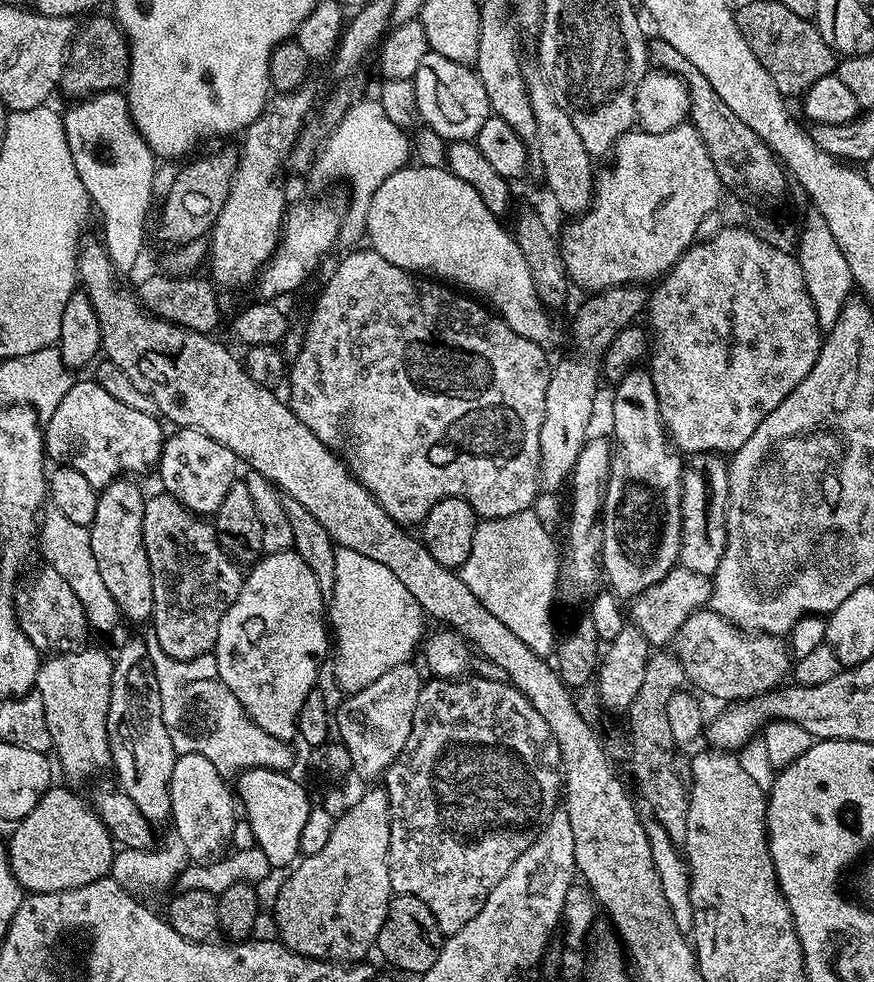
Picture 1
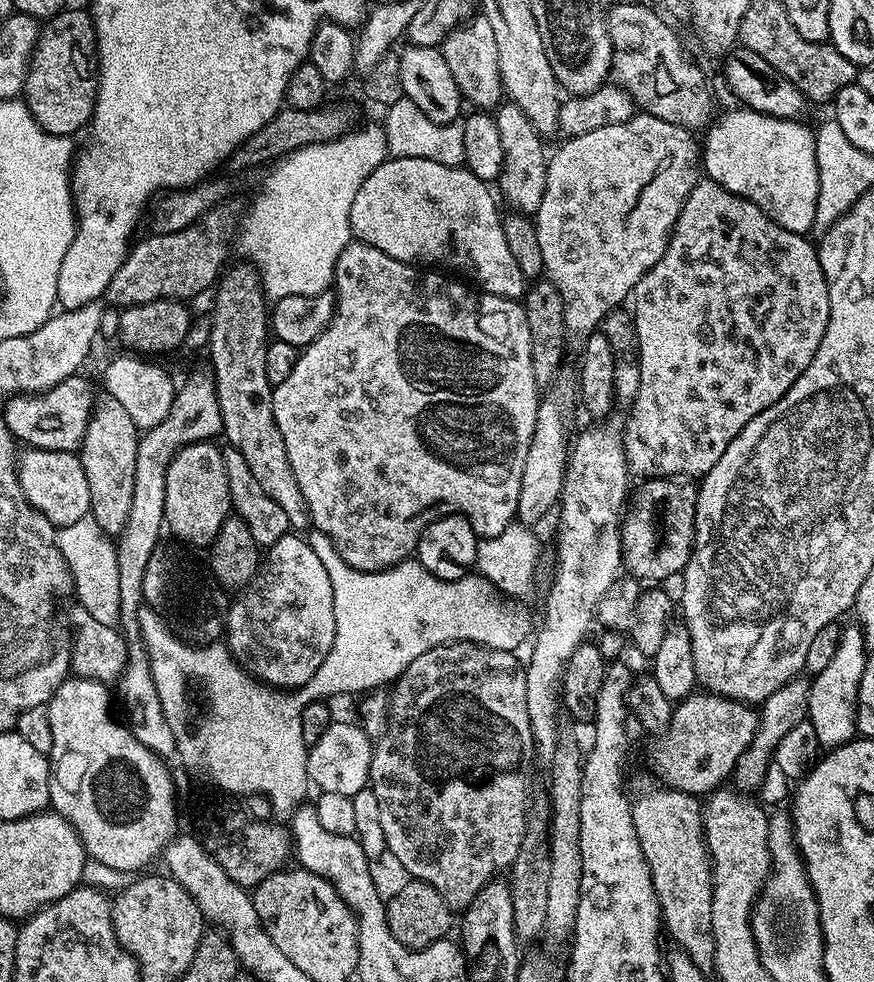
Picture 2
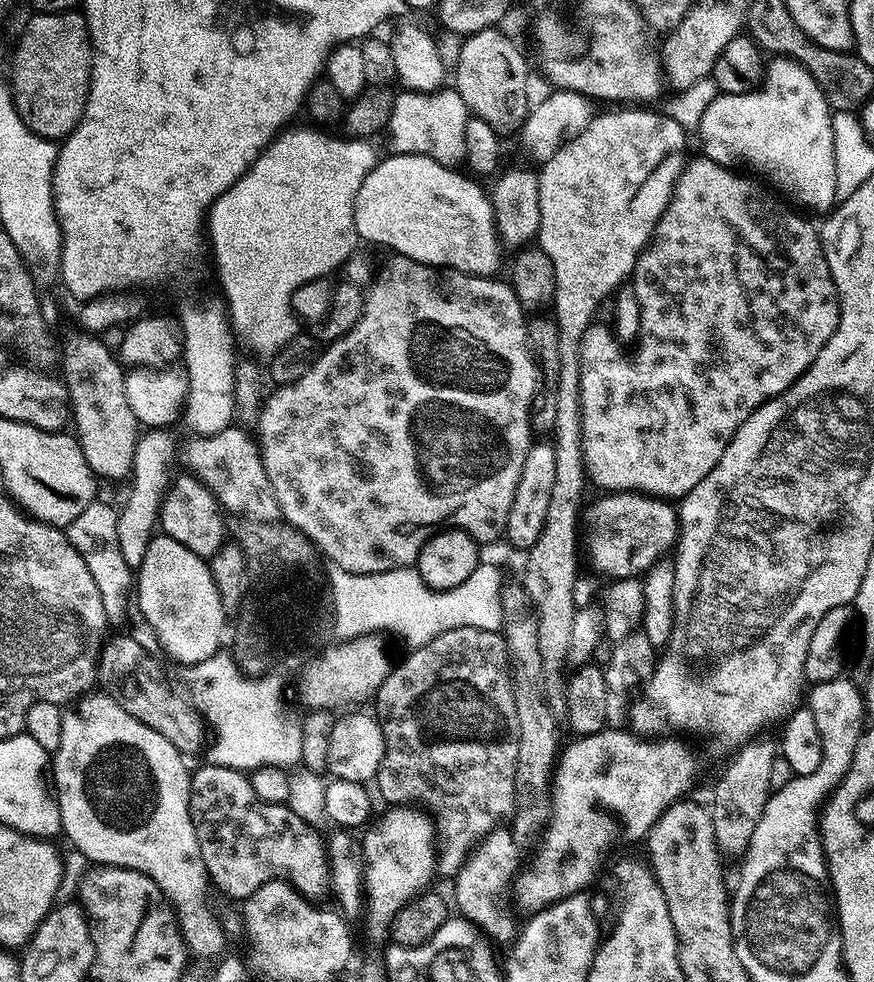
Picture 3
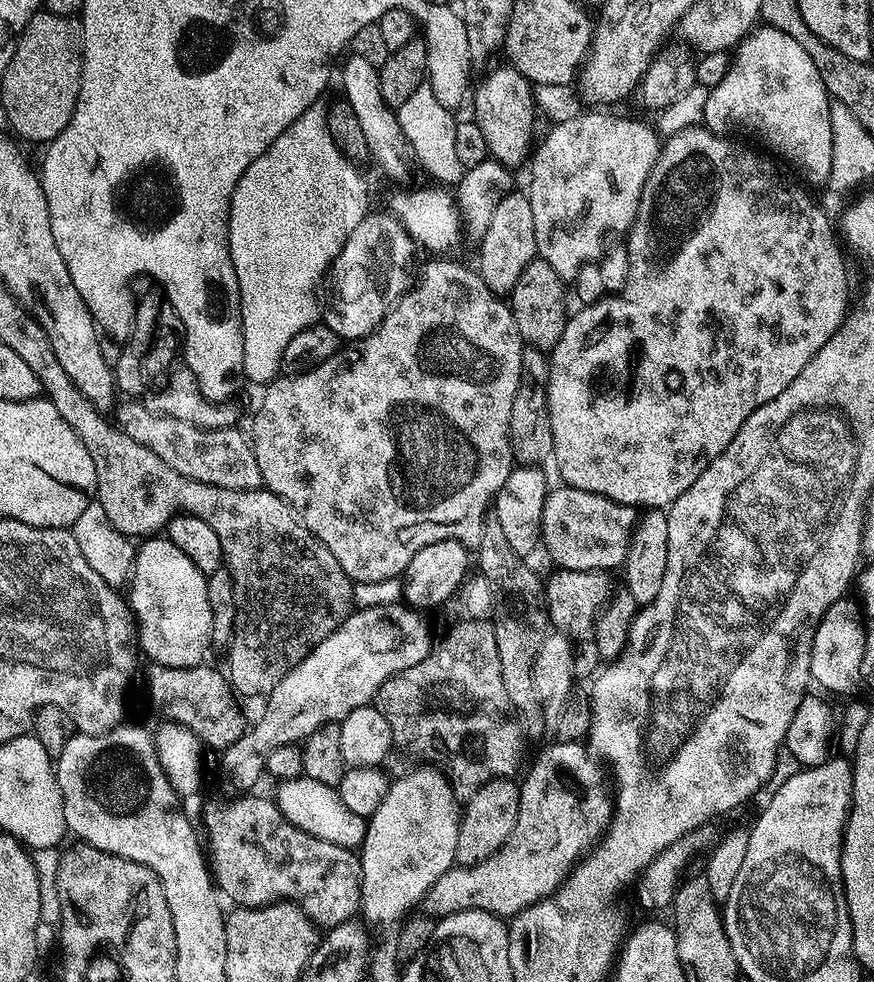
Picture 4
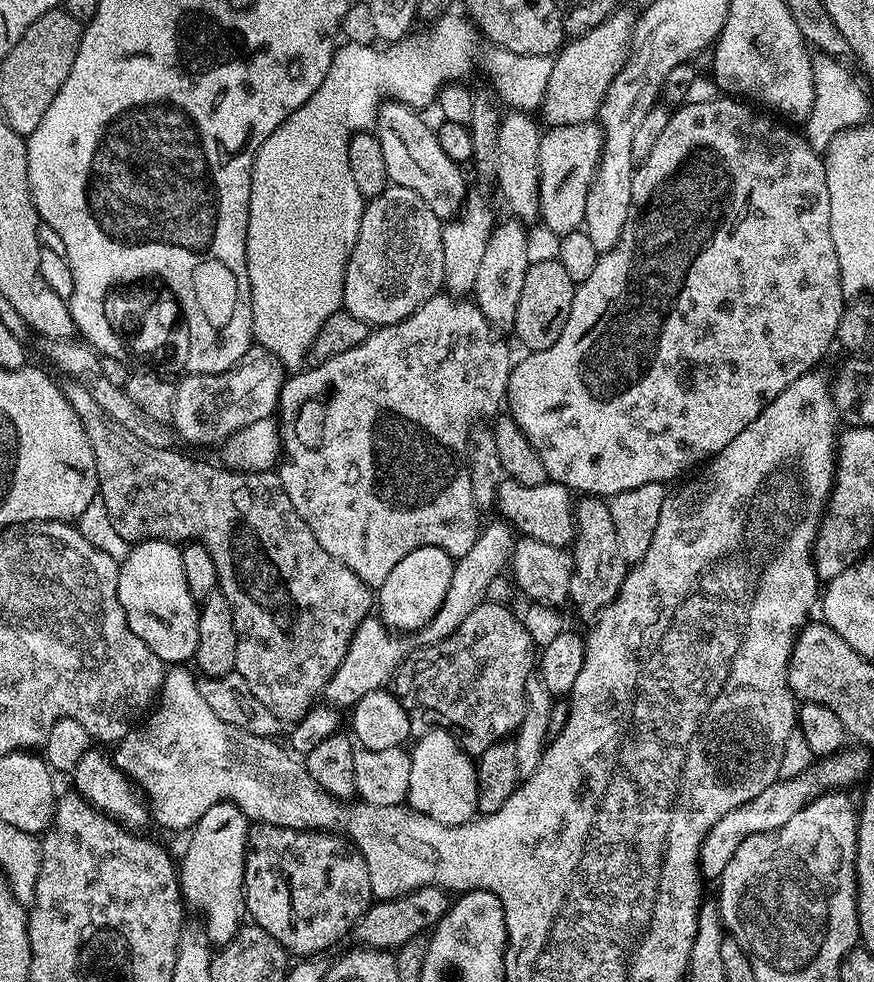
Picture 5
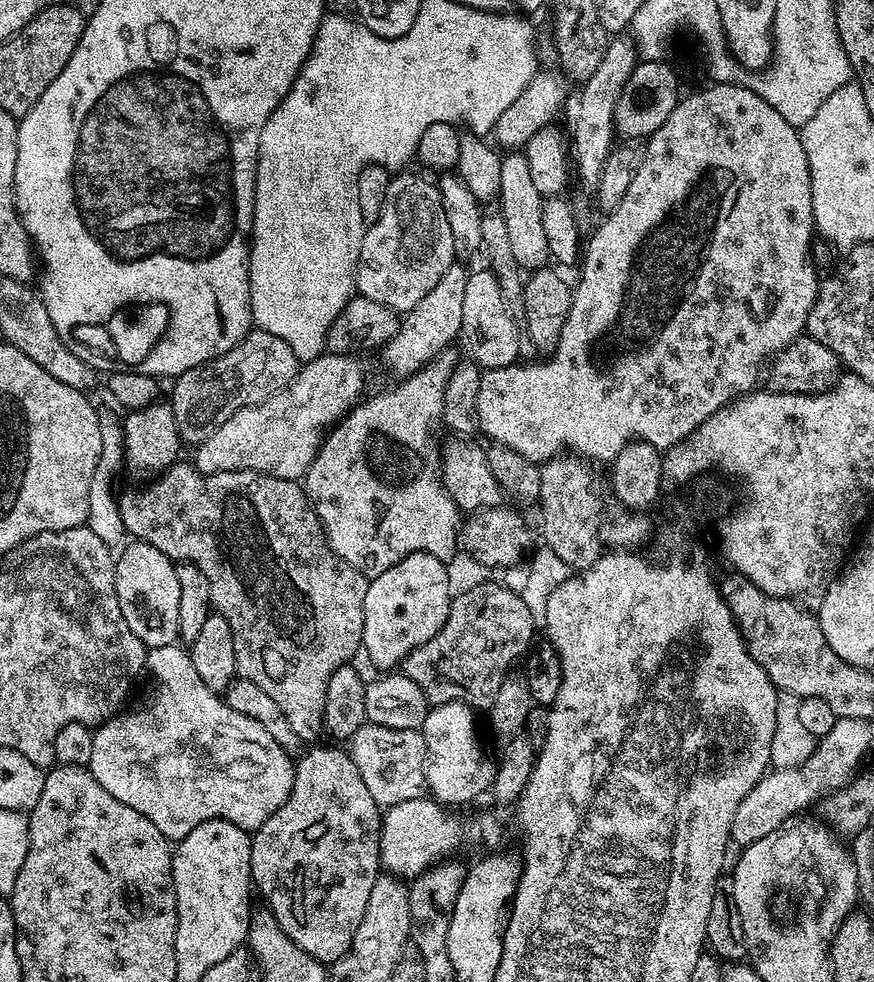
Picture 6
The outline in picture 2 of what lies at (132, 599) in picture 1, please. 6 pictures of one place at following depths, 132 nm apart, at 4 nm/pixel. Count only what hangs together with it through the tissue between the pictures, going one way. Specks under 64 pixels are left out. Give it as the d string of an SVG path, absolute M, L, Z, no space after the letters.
M105 395L103 399L95 401L92 417L84 435L84 443L80 445L78 455L82 462L82 470L86 470L86 482L90 486L90 502L92 503L90 514L95 517L98 526L102 526L104 532L116 538L126 526L130 518L130 508L134 506L135 470L138 466L141 433L137 429L134 418L126 414L122 402L118 402L110 395Z

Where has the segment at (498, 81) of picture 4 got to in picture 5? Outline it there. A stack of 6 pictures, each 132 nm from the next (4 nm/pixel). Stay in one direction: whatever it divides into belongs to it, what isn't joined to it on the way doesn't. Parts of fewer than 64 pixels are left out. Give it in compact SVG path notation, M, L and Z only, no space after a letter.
M508 110L500 117L498 130L498 170L495 187L500 187L504 204L521 222L536 220L540 215L540 137L542 128L524 110Z

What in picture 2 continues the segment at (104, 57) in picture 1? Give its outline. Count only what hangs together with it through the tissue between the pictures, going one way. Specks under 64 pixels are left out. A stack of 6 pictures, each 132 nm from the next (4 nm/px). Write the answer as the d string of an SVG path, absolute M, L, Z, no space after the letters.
M65 7L64 11L52 17L40 29L37 46L29 64L28 77L22 91L22 99L27 104L30 114L50 134L72 136L80 127L87 125L92 118L96 105L96 91L100 85L100 55L96 45L96 27L91 11Z

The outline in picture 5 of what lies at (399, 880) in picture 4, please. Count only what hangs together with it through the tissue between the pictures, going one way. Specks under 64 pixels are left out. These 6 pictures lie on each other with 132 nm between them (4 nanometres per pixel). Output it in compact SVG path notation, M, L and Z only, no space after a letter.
M432 726L424 734L425 736L410 748L412 761L407 807L413 812L429 816L439 824L459 826L469 823L478 812L477 761L468 755L461 742L459 744L456 741L459 739L449 729Z

